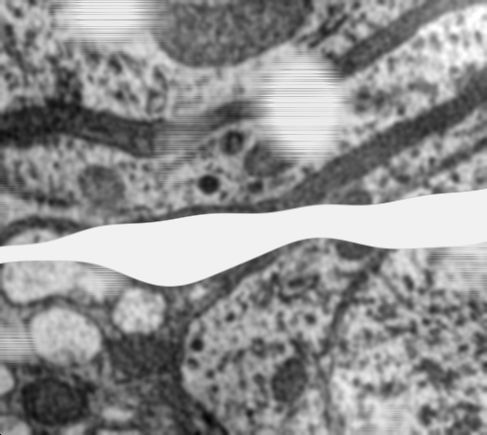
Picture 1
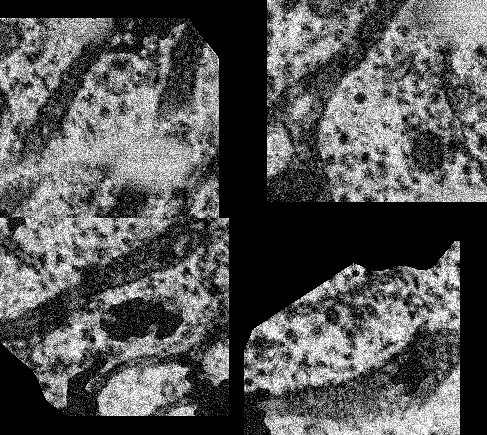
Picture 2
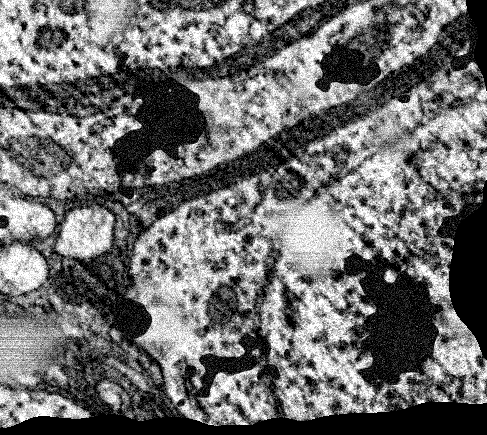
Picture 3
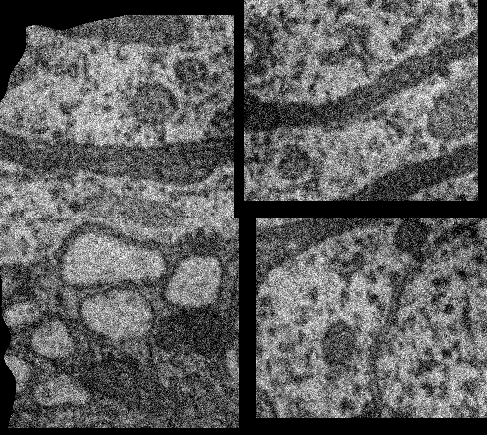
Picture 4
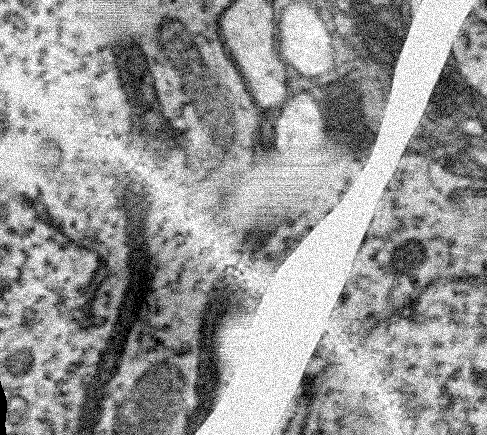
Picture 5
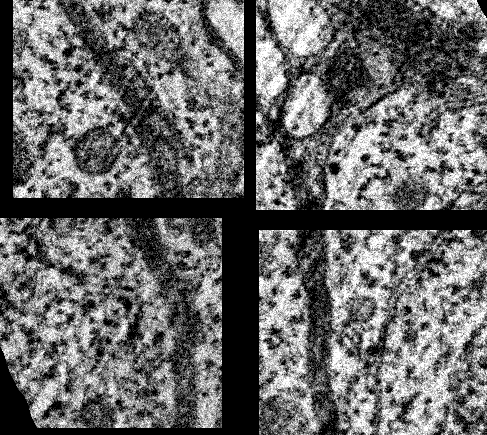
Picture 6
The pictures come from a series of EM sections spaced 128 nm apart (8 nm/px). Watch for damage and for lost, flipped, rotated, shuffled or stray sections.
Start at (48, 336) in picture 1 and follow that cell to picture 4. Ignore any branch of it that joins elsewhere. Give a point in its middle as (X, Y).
(121, 314)

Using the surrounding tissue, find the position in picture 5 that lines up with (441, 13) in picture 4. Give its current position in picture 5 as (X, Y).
(59, 393)

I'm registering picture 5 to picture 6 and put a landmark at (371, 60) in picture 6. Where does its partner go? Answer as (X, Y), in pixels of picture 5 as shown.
(373, 104)

